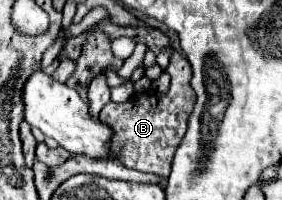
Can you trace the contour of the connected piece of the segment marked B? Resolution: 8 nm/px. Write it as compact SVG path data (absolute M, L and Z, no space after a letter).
M173 52L167 72L171 74L171 86L165 96L159 94L135 94L125 104L109 102L101 110L101 120L113 128L115 154L127 168L139 172L153 172L167 178L177 146L187 130L187 118L195 106L195 92L191 88L191 66L183 54Z

